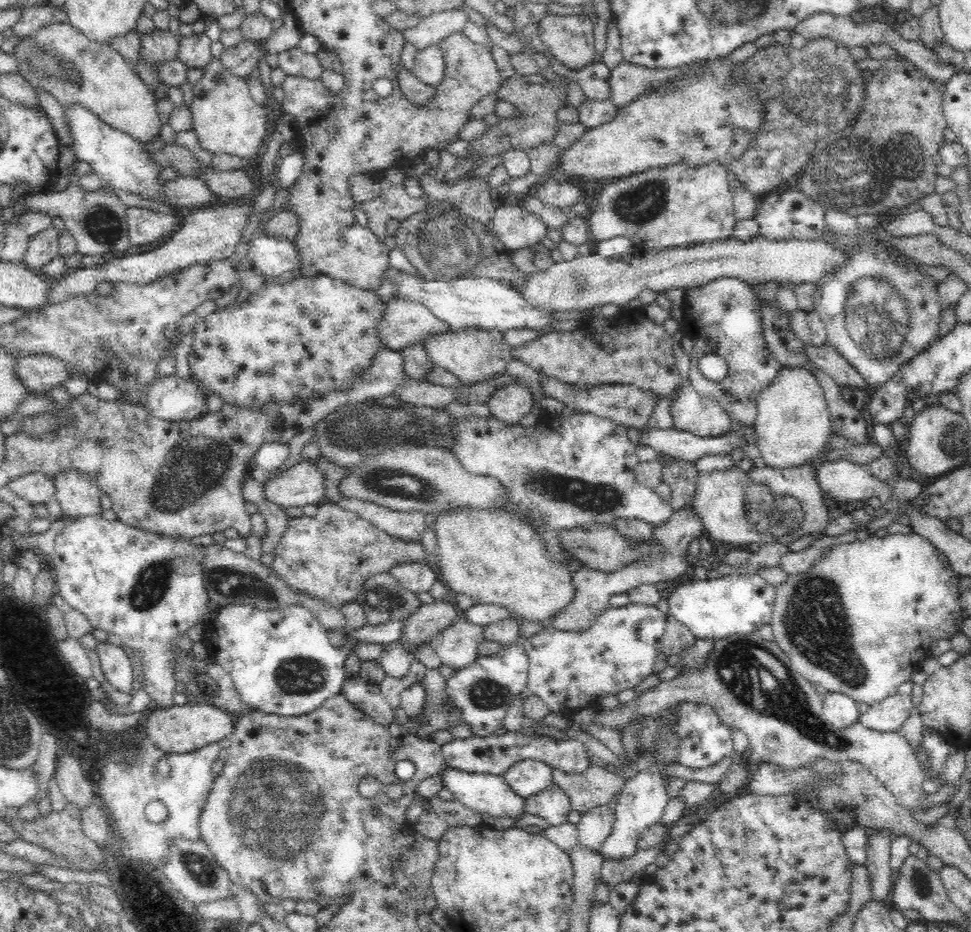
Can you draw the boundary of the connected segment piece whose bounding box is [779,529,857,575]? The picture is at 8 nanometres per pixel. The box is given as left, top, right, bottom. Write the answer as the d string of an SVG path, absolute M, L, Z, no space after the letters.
M857 529L847 531L846 534L838 537L824 537L818 538L812 546L809 546L805 550L800 552L787 553L779 562L779 566L782 570L786 571L786 574L793 575L808 570L818 559L821 559L832 546L838 546L838 544L852 542L856 540Z

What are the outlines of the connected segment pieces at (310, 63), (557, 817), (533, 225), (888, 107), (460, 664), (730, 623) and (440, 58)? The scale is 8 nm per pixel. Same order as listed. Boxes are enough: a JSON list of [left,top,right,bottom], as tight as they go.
[[278,47,325,80],[526,782,571,826],[488,199,549,251],[798,59,948,218],[428,613,485,671],[668,575,776,640],[414,45,445,87]]

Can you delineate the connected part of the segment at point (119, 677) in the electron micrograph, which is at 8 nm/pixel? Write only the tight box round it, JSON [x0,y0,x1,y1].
[95,642,135,694]

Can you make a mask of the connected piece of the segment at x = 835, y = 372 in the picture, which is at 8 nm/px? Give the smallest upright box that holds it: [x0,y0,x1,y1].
[804,344,869,389]

